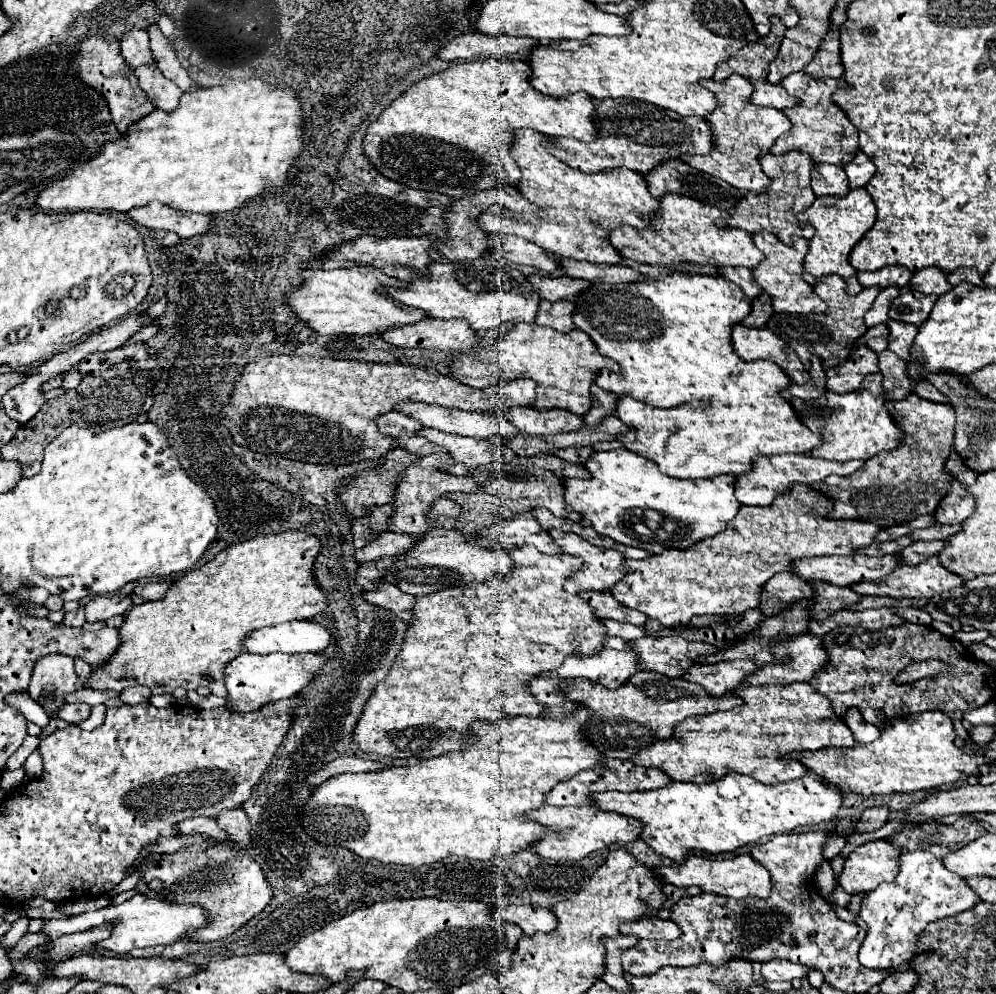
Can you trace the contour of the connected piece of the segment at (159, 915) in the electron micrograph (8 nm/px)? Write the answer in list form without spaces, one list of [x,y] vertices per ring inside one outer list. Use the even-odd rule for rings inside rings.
[[[135,895],[121,905],[109,905],[103,909],[97,909],[97,911],[87,911],[87,913],[65,917],[65,919],[47,919],[43,925],[43,933],[49,937],[49,941],[55,941],[61,935],[85,931],[91,927],[99,927],[103,923],[111,923],[111,935],[105,941],[97,943],[97,947],[105,949],[105,951],[113,951],[117,955],[123,955],[135,947],[175,943],[175,941],[183,939],[185,933],[189,933],[191,929],[207,923],[207,913],[205,913],[205,909],[199,909],[199,905],[177,905],[177,903],[167,903],[163,899]]]

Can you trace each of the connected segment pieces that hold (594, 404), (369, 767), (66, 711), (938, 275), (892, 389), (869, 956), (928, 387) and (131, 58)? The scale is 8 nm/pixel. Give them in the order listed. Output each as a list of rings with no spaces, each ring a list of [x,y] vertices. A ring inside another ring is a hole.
[[[593,385],[591,387],[591,409],[587,415],[583,415],[585,425],[595,425],[603,417],[613,415],[615,413],[615,401],[617,401],[617,395],[603,391],[597,385]]]
[[[341,757],[341,759],[335,759],[331,763],[327,763],[325,767],[321,767],[319,771],[311,773],[309,777],[303,779],[305,785],[309,787],[315,787],[323,781],[327,781],[329,777],[333,775],[339,775],[339,773],[363,773],[363,771],[379,771],[379,769],[385,769],[387,765],[385,763],[379,763],[379,761],[371,761],[371,759],[359,759],[359,757]]]
[[[67,703],[55,713],[55,717],[67,723],[81,723],[89,717],[89,713],[91,713],[91,707],[87,707],[87,703],[71,703],[71,705]]]
[[[921,269],[917,271],[911,281],[909,287],[913,291],[921,291],[925,295],[943,295],[947,291],[951,291],[951,285],[947,283],[947,275],[943,275],[941,269]]]
[[[885,349],[885,353],[877,357],[879,357],[879,373],[883,375],[883,395],[887,401],[903,399],[909,391],[913,391],[911,381],[905,375],[907,363],[903,359],[895,357],[895,353],[891,353],[889,349]]]
[[[929,851],[903,853],[899,857],[899,873],[895,881],[879,885],[875,891],[867,893],[863,899],[859,915],[867,923],[867,937],[859,949],[859,961],[869,969],[891,969],[891,967],[905,965],[907,953],[911,953],[911,945],[915,945],[917,933],[921,933],[931,921],[957,915],[965,909],[971,909],[971,905],[975,903],[979,903],[979,899],[975,897],[975,893],[971,893],[971,889],[967,889],[965,879],[959,879],[949,869],[943,869],[943,863],[935,855],[931,855]]]
[[[926,380],[918,381],[914,385],[914,392],[919,395],[919,397],[923,397],[923,399],[931,399],[931,401],[935,401],[935,403],[941,403],[943,401],[943,395],[935,389],[935,387]]]
[[[133,27],[131,31],[127,31],[121,39],[121,53],[131,67],[153,63],[147,31],[139,27]]]

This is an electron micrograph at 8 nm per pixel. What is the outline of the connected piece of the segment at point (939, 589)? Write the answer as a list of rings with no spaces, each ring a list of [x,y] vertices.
[[[927,557],[919,565],[899,565],[887,577],[877,581],[861,581],[851,585],[859,595],[887,595],[893,599],[931,599],[935,593],[943,593],[955,585],[961,585],[963,579],[947,573],[939,565],[937,557]]]

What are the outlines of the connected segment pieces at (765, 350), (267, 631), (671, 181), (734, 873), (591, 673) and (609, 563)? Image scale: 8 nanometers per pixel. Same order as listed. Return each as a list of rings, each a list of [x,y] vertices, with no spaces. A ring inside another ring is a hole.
[[[737,323],[733,325],[731,331],[733,351],[745,361],[769,359],[775,365],[779,365],[793,383],[803,385],[809,381],[809,373],[799,361],[799,357],[795,357],[793,349],[787,349],[787,345],[783,345],[783,341],[779,341],[779,337],[775,337],[771,331],[745,327]]]
[[[291,621],[273,627],[261,627],[251,631],[243,639],[247,653],[319,653],[331,643],[333,635],[313,621]]]
[[[669,159],[655,165],[649,173],[643,175],[647,179],[647,187],[653,197],[663,197],[667,193],[677,193],[685,197],[693,197],[697,201],[717,205],[721,209],[731,211],[739,197],[733,193],[713,195],[713,181],[719,181],[711,175],[705,175],[697,169],[691,169],[687,163],[679,159]]]
[[[691,855],[679,865],[655,867],[653,871],[659,877],[659,881],[663,881],[663,883],[671,883],[677,887],[697,885],[705,893],[715,893],[715,895],[733,897],[733,899],[743,899],[743,897],[751,897],[751,895],[765,899],[771,891],[769,871],[763,869],[759,863],[755,863],[749,855],[735,855],[731,859],[707,859],[701,855]]]
[[[603,649],[595,655],[587,657],[567,657],[559,669],[543,671],[539,677],[559,677],[559,679],[591,679],[607,689],[617,689],[631,677],[635,671],[635,657],[627,651],[615,651],[615,649]]]
[[[549,529],[549,535],[563,553],[571,553],[571,557],[579,561],[579,565],[571,569],[571,574],[581,565],[581,569],[571,575],[569,589],[607,591],[611,585],[623,579],[623,573],[627,573],[627,567],[623,565],[623,555],[615,549],[595,547],[583,537],[575,533],[565,533],[561,529]]]

